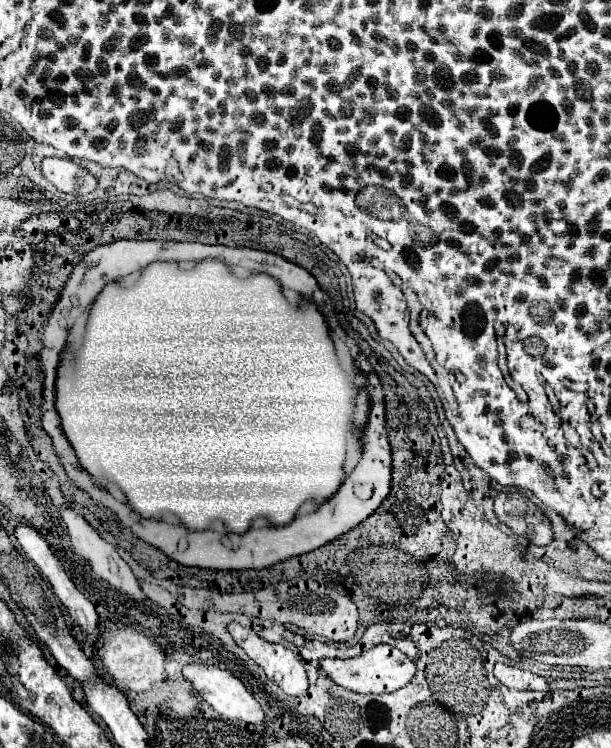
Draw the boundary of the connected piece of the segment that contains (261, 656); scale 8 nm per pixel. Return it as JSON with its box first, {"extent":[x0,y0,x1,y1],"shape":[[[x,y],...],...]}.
{"extent":[228,622,308,696],"shape":[[[230,622],[228,630],[236,644],[264,668],[266,676],[276,682],[286,694],[302,696],[308,688],[308,676],[304,664],[284,646],[266,642],[252,628],[246,628],[238,622]]]}

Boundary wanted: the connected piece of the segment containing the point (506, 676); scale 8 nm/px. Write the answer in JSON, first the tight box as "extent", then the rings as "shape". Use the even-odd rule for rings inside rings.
{"extent":[494,664,556,690],"shape":[[[496,664],[494,666],[494,676],[508,688],[518,688],[518,690],[556,690],[554,682],[548,682],[542,676],[536,676],[528,670],[520,670],[514,666],[506,666],[506,664]]]}

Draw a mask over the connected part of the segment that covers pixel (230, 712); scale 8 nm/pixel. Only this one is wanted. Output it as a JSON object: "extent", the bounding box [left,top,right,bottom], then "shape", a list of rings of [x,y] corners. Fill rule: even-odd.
{"extent":[182,662,264,728],"shape":[[[188,662],[182,672],[192,682],[194,690],[202,696],[202,700],[206,700],[222,718],[240,720],[240,722],[246,722],[246,724],[254,724],[256,728],[264,728],[264,712],[262,712],[260,704],[244,688],[244,684],[236,676],[232,676],[232,672],[222,670],[218,666],[204,664],[204,662]]]}

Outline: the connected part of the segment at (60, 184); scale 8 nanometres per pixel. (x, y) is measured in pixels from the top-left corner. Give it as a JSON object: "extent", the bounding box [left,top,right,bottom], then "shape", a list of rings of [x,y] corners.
{"extent":[42,158,98,196],"shape":[[[44,158],[42,174],[50,184],[56,186],[56,190],[60,190],[64,194],[86,196],[86,194],[94,192],[98,186],[98,180],[90,170],[82,168],[74,160],[66,160],[66,158]]]}

